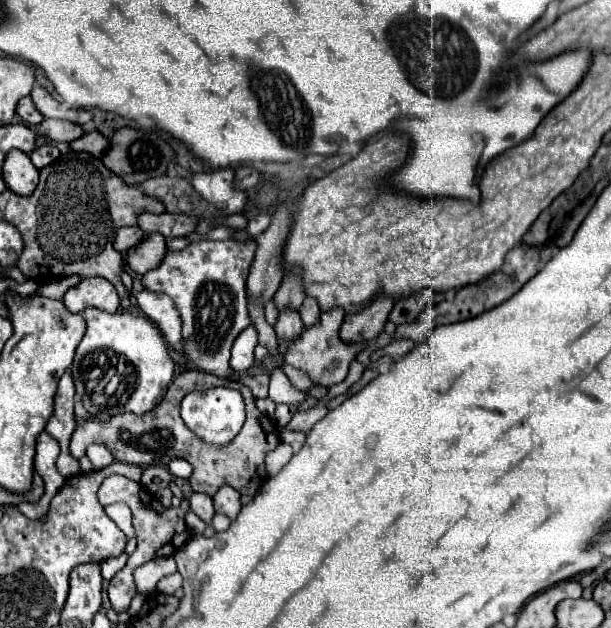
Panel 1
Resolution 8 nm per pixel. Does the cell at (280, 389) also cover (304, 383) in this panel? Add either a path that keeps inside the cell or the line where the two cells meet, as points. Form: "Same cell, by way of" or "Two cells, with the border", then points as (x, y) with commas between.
Two cells, with the border (282, 365), (283, 371), (287, 374), (287, 377), (289, 378), (291, 385), (295, 389), (298, 389), (300, 392), (307, 393)

